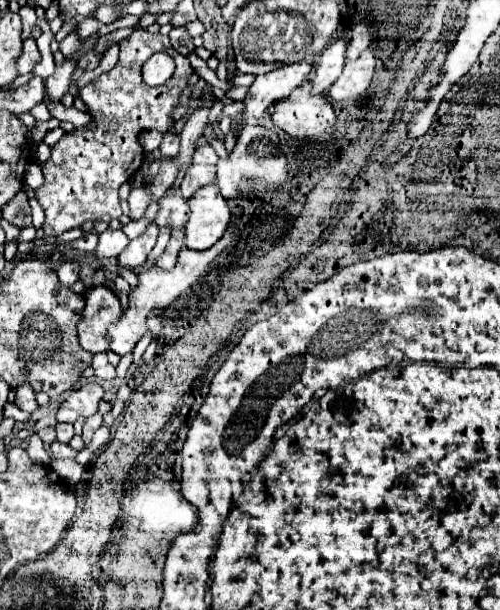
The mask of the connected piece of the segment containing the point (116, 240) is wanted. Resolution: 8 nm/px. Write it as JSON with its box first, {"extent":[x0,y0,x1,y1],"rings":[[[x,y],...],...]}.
{"extent":[95,229,129,259],"rings":[[[107,229],[99,235],[99,245],[95,249],[95,257],[97,259],[105,259],[105,257],[119,257],[119,253],[123,249],[127,249],[129,239],[123,231],[113,231]]]}

